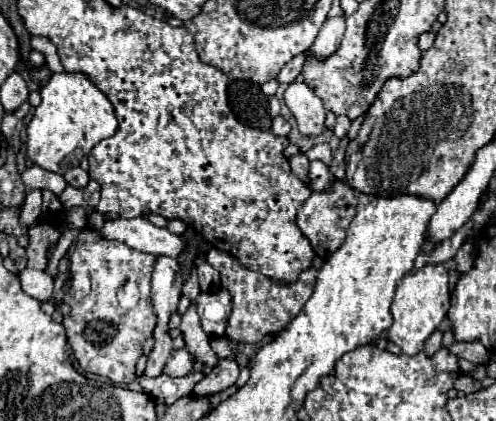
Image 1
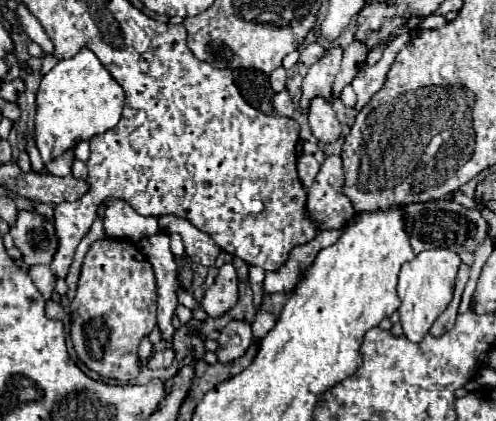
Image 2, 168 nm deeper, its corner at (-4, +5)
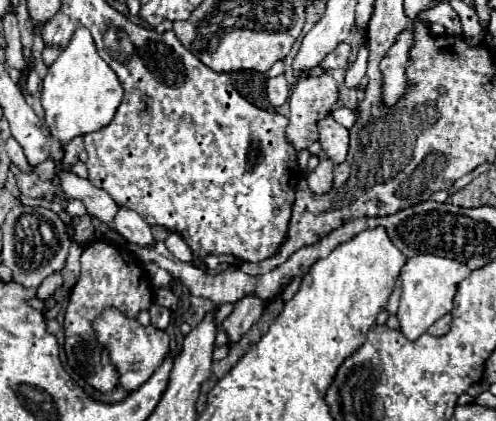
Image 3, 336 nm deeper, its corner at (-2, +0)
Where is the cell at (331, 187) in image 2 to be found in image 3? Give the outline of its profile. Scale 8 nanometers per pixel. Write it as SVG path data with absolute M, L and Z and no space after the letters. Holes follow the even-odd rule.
M322 158L320 164L306 176L310 190L316 194L328 192L332 188L332 178L334 178L332 170L334 170L334 164L328 162L328 158Z

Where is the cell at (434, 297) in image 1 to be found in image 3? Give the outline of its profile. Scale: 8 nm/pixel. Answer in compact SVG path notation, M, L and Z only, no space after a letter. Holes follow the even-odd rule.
M422 254L410 258L402 272L402 296L400 296L400 308L398 308L398 320L400 320L400 330L408 340L416 340L420 334L424 334L438 318L442 318L446 312L452 310L452 298L456 294L458 284L470 276L468 266L450 260L450 258L440 258L432 254Z

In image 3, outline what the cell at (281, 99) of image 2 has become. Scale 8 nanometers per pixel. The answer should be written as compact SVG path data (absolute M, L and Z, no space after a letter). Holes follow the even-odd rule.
M276 76L276 78L268 78L266 92L268 92L268 100L272 106L282 106L288 100L290 86L284 76Z

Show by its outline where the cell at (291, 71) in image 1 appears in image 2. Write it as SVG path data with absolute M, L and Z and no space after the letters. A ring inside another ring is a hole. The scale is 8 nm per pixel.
M310 43L310 45L306 45L306 47L300 49L300 59L298 59L298 63L310 67L312 63L318 61L318 57L320 57L322 53L324 53L324 47L320 47L318 43Z

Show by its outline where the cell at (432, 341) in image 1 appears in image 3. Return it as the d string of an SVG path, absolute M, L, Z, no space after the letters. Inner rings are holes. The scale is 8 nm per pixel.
M446 314L446 316L442 316L440 320L436 320L436 322L428 328L428 334L432 334L432 336L444 336L444 334L450 330L450 324L452 324L452 316Z

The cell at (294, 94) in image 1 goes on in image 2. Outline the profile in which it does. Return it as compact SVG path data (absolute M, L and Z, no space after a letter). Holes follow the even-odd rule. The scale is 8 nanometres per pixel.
M314 97L310 101L308 125L312 129L312 135L324 143L336 141L340 137L340 129L342 129L332 105L324 97Z

